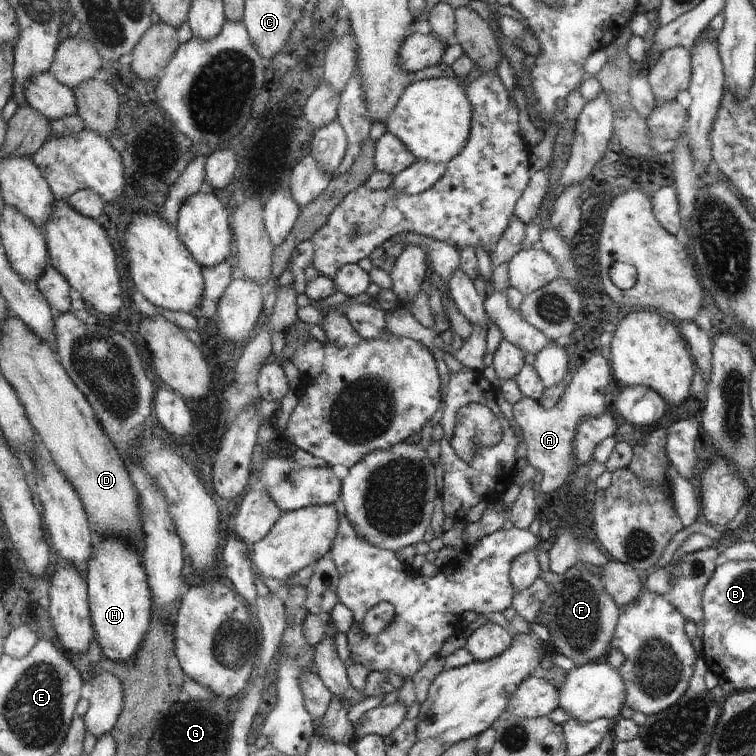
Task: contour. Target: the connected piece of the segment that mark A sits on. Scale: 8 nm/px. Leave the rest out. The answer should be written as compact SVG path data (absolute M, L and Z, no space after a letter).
M593 354L575 370L572 380L566 385L563 394L553 407L543 409L538 401L529 397L521 397L512 404L512 418L525 440L525 460L542 476L535 486L536 491L553 492L568 482L568 478L575 472L576 465L573 458L575 428L581 420L595 419L609 409L609 397L605 394L605 387L611 380L613 380L611 366L608 361L600 354Z

